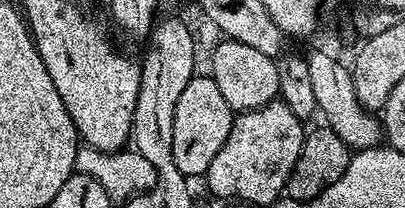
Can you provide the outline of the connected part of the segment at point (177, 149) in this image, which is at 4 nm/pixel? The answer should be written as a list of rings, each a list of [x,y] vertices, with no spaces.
[[[211,74],[193,75],[190,85],[186,85],[178,97],[178,109],[174,109],[171,166],[185,177],[207,176],[210,161],[214,161],[218,149],[226,145],[226,137],[230,137],[233,118],[233,109],[226,105],[226,97],[222,97]]]

